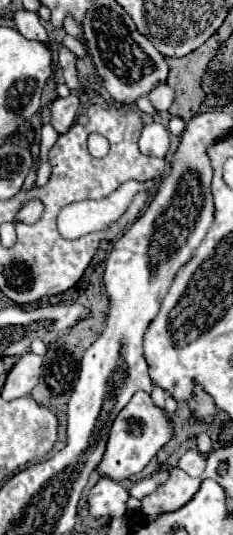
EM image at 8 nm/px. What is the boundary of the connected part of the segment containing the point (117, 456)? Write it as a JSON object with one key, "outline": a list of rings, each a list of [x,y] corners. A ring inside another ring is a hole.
{"outline":[[[137,392],[129,400],[129,404],[117,414],[117,418],[111,426],[111,432],[109,432],[103,460],[97,466],[97,472],[111,480],[125,480],[125,478],[141,472],[155,458],[159,448],[169,440],[171,440],[171,422],[153,404],[151,396],[147,396],[145,392]]]}

